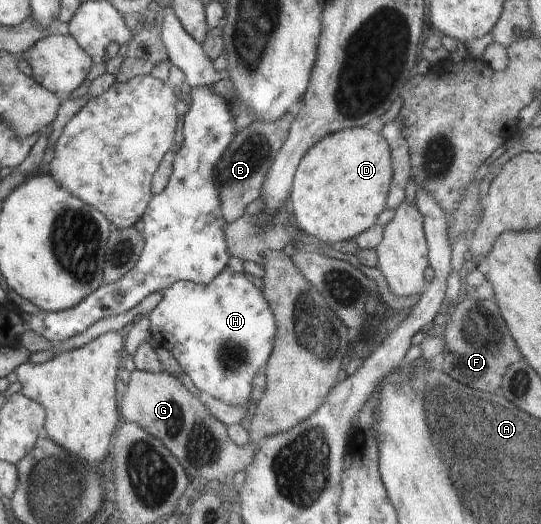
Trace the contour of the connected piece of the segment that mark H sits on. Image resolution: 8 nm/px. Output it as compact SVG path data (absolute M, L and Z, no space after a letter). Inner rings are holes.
M226 266L208 285L178 281L163 291L162 300L149 313L150 333L158 348L168 349L176 358L181 372L186 374L204 396L220 399L226 405L238 407L248 403L254 377L264 370L276 335L275 319L262 290L250 282L244 274Z

